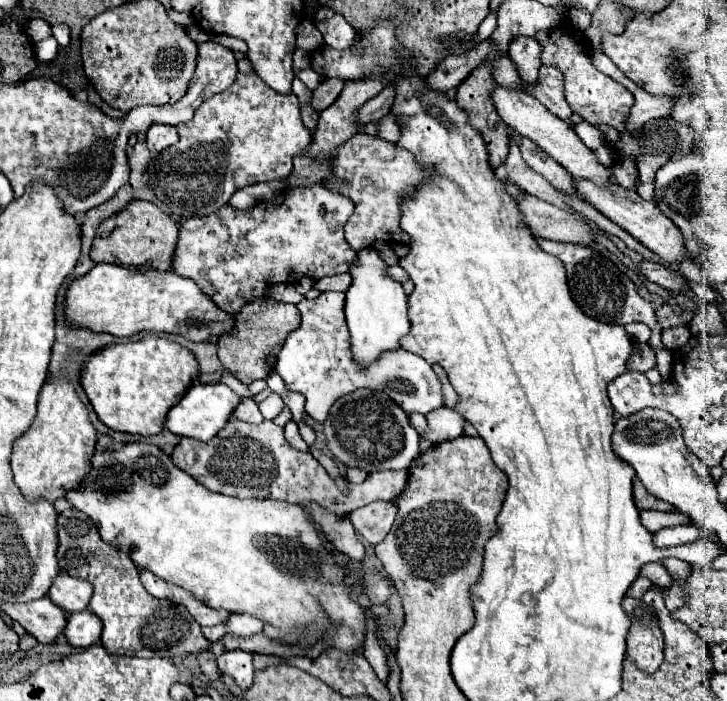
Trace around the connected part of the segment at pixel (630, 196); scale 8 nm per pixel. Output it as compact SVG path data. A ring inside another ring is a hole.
M574 178L574 186L578 188L578 194L580 194L580 198L584 202L590 202L596 210L600 210L614 224L624 228L628 234L632 234L636 240L640 240L648 250L658 254L668 264L676 266L684 258L692 258L688 254L686 246L684 246L682 232L676 228L676 224L672 220L668 220L668 216L664 216L660 212L660 208L654 202L646 202L634 190L626 190L626 188L618 186L618 184L610 184L606 188L598 188L594 182L588 182L588 180L582 180L582 178Z

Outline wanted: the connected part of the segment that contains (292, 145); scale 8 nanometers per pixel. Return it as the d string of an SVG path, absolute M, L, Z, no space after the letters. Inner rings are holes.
M254 72L238 74L230 88L208 98L190 122L178 126L178 134L180 140L174 146L160 152L160 156L148 164L146 172L148 186L154 192L154 196L168 208L170 214L182 218L208 216L210 212L216 212L218 208L228 204L230 196L240 188L286 178L292 172L294 156L302 154L310 144L310 132L304 128L300 118L298 98L294 94L274 92Z

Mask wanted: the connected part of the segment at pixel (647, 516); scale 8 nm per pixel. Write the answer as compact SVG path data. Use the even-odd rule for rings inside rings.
M640 510L640 522L644 528L648 528L652 534L668 528L668 526L678 526L686 524L688 518L680 512L650 512L650 510Z

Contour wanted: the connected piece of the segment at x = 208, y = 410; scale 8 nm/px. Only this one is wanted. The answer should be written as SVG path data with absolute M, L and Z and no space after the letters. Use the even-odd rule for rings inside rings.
M192 384L184 398L168 412L164 426L176 436L188 436L196 440L210 440L218 434L218 430L228 422L234 412L234 406L240 402L240 396L234 394L226 384Z

